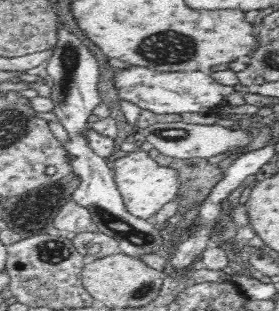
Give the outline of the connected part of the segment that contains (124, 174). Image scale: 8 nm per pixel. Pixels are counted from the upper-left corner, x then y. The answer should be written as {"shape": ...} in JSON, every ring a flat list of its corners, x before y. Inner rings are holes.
{"shape":[[128,148,128,154,116,159,112,170,125,209,137,219,147,220,153,217,163,205,176,199,180,189,177,170,159,165,147,152,142,152,137,148]]}

